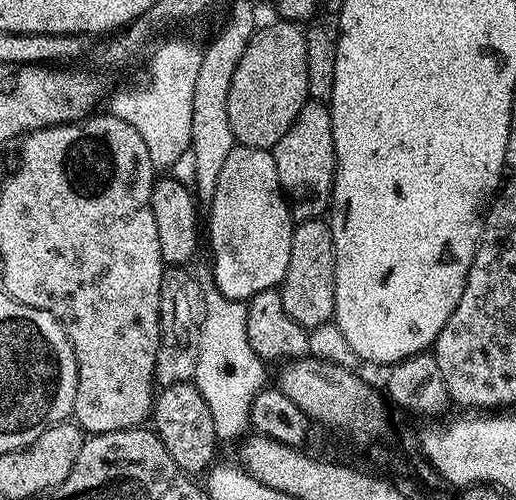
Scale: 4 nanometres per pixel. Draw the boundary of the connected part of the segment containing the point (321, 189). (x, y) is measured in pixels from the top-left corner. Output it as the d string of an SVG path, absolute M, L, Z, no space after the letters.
M307 100L300 115L296 115L292 127L288 127L284 139L274 145L272 152L276 159L276 171L280 175L282 191L292 202L295 222L321 218L330 207L336 164L329 108L321 101Z

